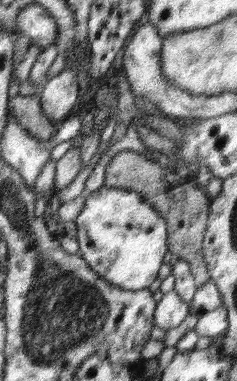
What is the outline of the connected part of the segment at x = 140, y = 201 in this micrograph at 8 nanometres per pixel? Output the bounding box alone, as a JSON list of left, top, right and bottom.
[75,186,168,291]

